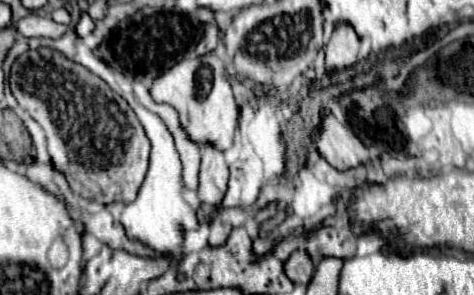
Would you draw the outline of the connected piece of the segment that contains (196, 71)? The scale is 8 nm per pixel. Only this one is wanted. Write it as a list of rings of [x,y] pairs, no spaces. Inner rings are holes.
[[[215,50],[203,56],[183,58],[175,66],[159,74],[159,78],[155,78],[151,86],[151,96],[155,102],[167,102],[179,112],[181,124],[191,140],[199,144],[211,142],[219,150],[227,150],[233,144],[239,108],[233,98],[225,62],[215,54]]]

